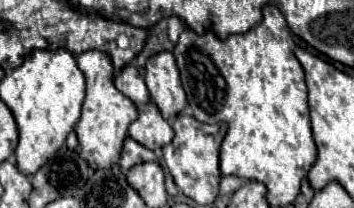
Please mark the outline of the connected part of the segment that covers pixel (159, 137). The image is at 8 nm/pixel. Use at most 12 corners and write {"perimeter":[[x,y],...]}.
{"perimeter":[[155,103],[139,107],[129,135],[159,153],[173,129]]}

